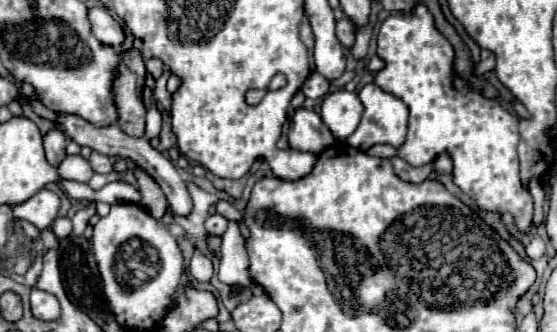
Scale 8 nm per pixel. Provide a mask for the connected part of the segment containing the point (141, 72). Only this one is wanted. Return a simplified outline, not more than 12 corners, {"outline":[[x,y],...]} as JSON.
{"outline":[[138,51],[122,53],[114,79],[118,127],[144,135],[146,69]]}

